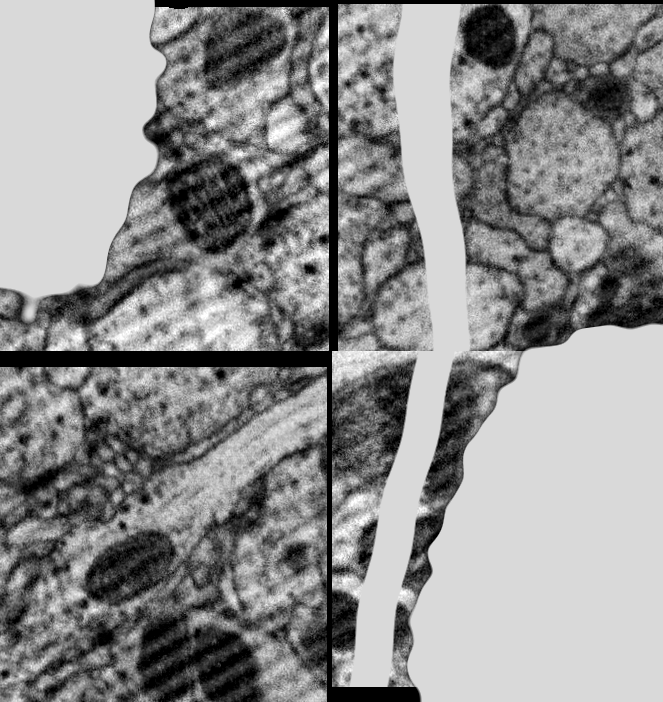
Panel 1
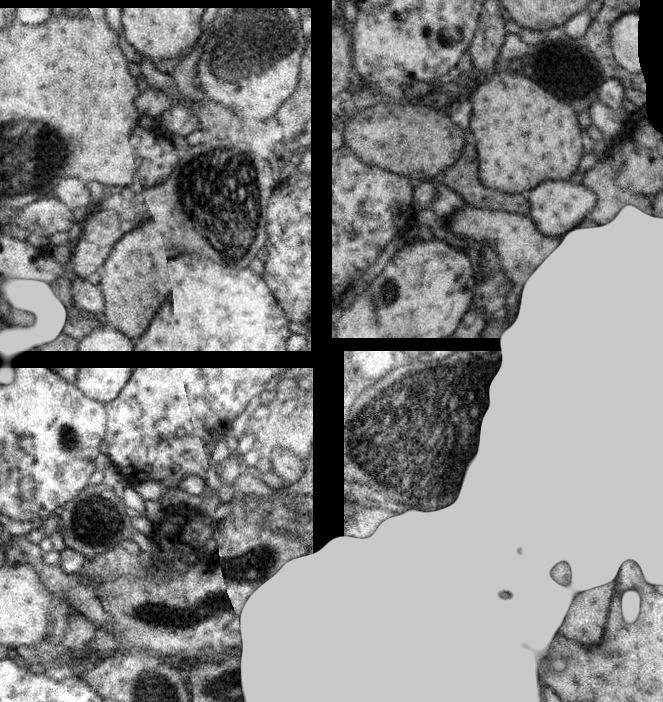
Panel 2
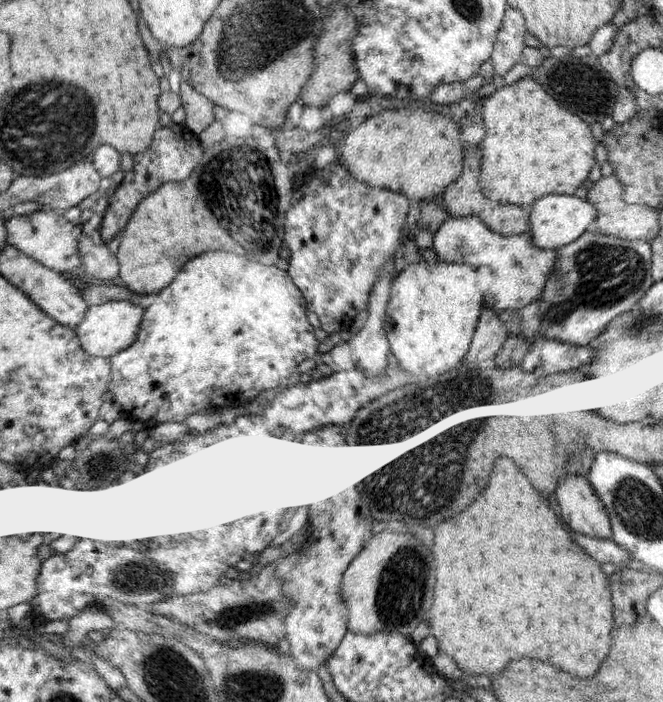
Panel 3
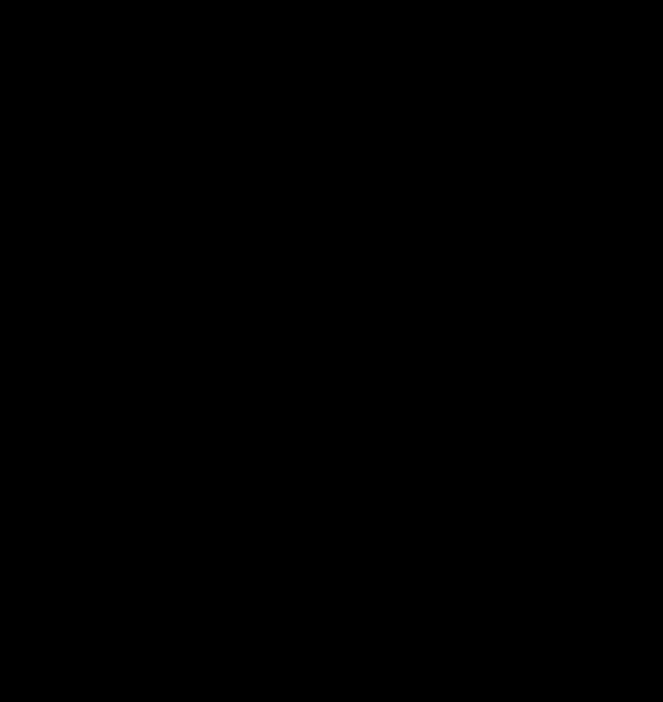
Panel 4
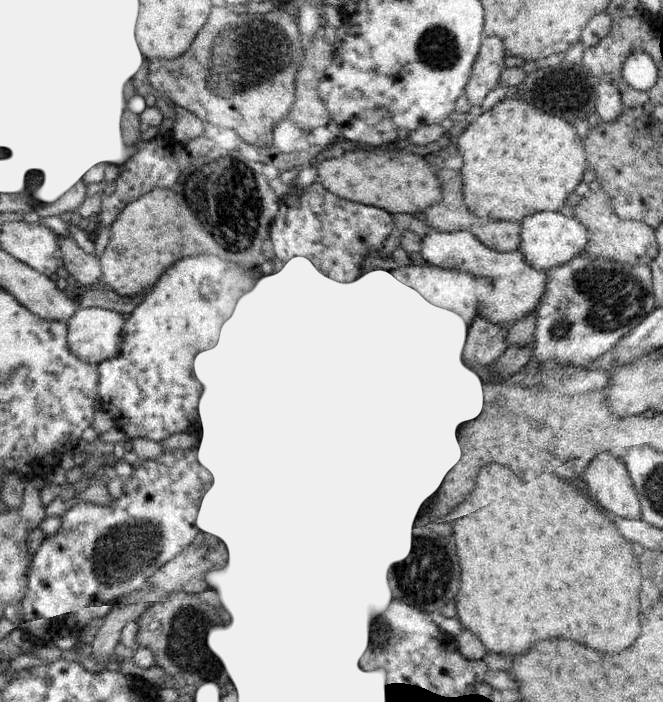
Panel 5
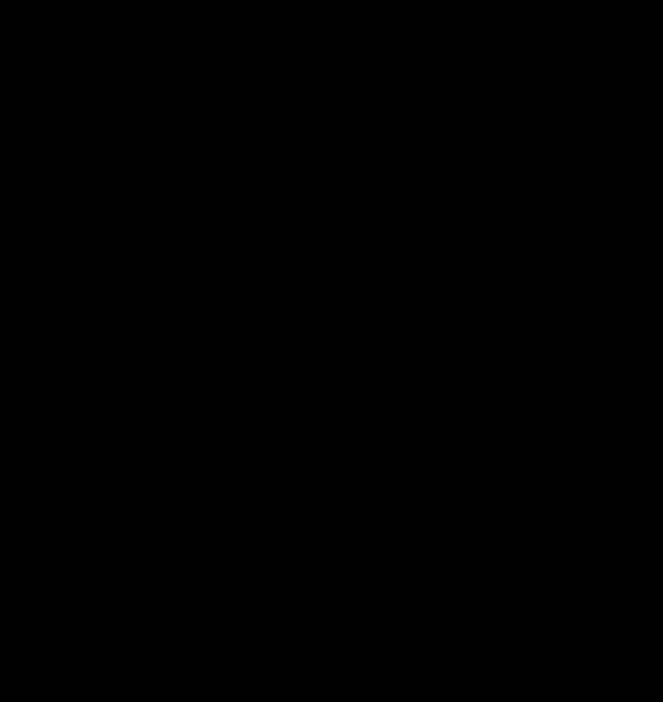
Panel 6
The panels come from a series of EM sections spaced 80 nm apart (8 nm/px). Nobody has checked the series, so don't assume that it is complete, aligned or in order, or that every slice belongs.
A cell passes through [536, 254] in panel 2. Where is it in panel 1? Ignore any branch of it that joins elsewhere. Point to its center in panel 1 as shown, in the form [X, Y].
[545, 284]

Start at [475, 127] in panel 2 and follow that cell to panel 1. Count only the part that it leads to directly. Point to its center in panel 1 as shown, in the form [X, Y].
[563, 158]

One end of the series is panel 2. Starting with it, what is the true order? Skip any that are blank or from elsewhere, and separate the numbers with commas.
2, 3, 5, 1

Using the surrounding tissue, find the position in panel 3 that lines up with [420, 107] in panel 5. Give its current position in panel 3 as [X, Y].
[452, 61]

